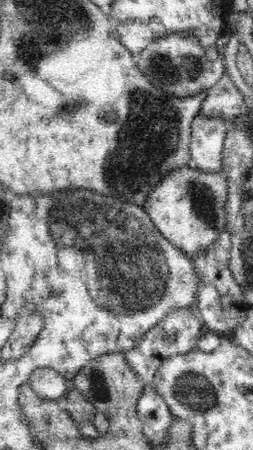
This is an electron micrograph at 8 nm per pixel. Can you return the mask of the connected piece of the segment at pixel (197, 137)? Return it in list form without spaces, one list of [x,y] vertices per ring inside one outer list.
[[[201,114],[196,116],[189,145],[193,166],[211,173],[223,170],[221,155],[228,126],[223,118],[207,118]]]

